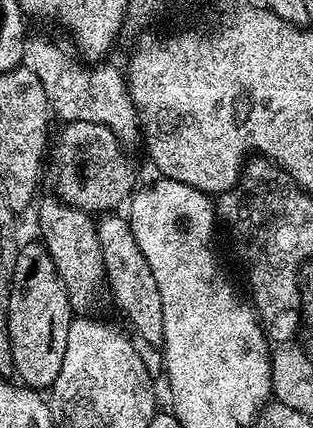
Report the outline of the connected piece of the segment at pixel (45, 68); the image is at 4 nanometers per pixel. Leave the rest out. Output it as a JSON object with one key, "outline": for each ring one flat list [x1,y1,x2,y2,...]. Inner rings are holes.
{"outline":[[37,36,25,41,25,64,43,82,43,90,49,99,50,109,62,116,62,121,78,120,79,122,99,122,99,126,107,126,115,134,115,138,122,146,138,143,141,136,141,126,137,122,137,111,131,102,131,94,126,77,110,62,89,63,78,58,68,47,64,48,57,40,48,40,45,36]]}

